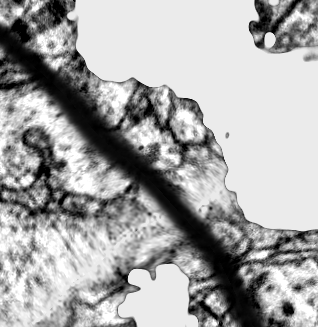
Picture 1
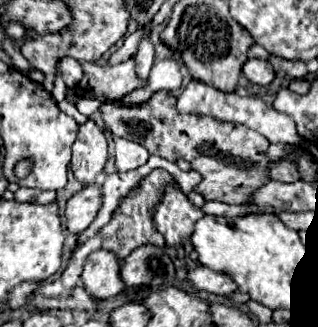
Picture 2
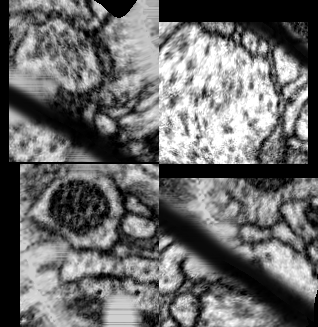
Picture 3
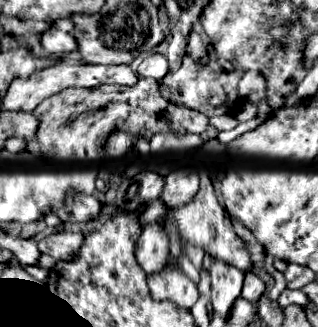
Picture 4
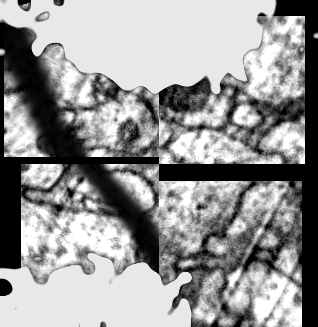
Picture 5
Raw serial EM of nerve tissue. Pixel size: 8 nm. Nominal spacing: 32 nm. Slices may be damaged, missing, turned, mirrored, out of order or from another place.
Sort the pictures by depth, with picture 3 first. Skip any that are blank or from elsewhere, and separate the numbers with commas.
3, 2, 4, 1, 5

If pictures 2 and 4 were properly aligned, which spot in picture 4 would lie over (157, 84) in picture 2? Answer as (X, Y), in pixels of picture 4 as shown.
(159, 75)

